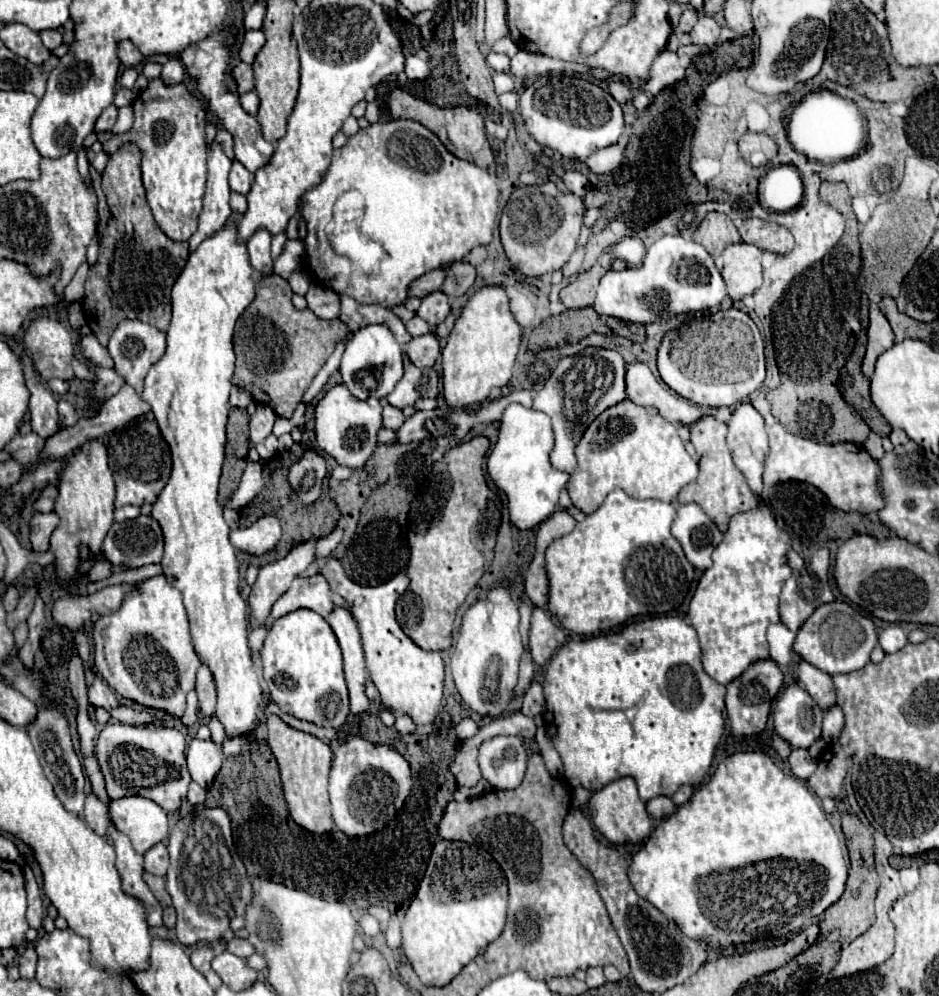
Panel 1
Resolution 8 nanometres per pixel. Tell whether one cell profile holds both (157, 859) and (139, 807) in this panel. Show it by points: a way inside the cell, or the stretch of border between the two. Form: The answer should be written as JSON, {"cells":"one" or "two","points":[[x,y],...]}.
{"cells":"two","points":[[143,856],[144,853],[146,853],[146,851],[148,851],[148,849],[151,849],[154,845],[157,845],[158,843],[166,843]]}

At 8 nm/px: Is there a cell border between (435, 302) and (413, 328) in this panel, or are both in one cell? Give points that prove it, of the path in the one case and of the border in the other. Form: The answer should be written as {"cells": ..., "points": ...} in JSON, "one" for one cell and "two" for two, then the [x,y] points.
{"cells":"two","points":[[415,314],[418,314],[420,317],[422,317],[422,319],[424,319],[424,321],[427,321],[429,323],[429,326],[433,330]]}

